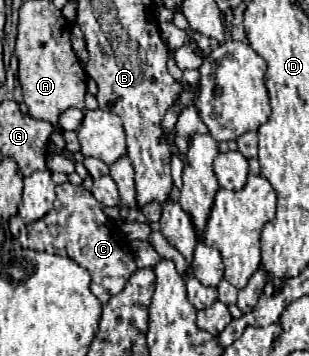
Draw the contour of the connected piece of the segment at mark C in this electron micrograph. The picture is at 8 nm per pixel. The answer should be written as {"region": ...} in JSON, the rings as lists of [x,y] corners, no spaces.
{"region":[[[62,183],[56,187],[54,209],[40,221],[26,225],[26,229],[20,233],[18,239],[20,239],[20,245],[26,249],[68,255],[76,263],[80,263],[84,269],[88,269],[92,275],[90,291],[102,303],[106,303],[112,295],[118,295],[124,289],[128,275],[136,271],[132,249],[128,241],[124,241],[122,231],[102,213],[102,205],[96,203],[92,193],[72,183]]]}

